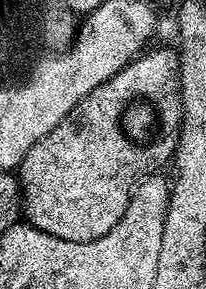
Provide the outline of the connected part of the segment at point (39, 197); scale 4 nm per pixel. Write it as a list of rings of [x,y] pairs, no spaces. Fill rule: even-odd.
[[[154,48],[143,51],[134,57],[134,61],[127,68],[120,69],[108,82],[101,84],[92,94],[88,94],[78,103],[74,111],[67,114],[60,123],[37,144],[32,153],[34,160],[34,193],[30,196],[29,223],[35,228],[44,230],[56,238],[64,238],[68,242],[87,243],[89,240],[98,240],[101,236],[109,236],[116,225],[127,215],[131,204],[133,186],[139,183],[153,168],[161,164],[171,163],[172,157],[178,150],[178,135],[182,132],[182,97],[180,95],[180,56],[177,51],[170,48]]]

